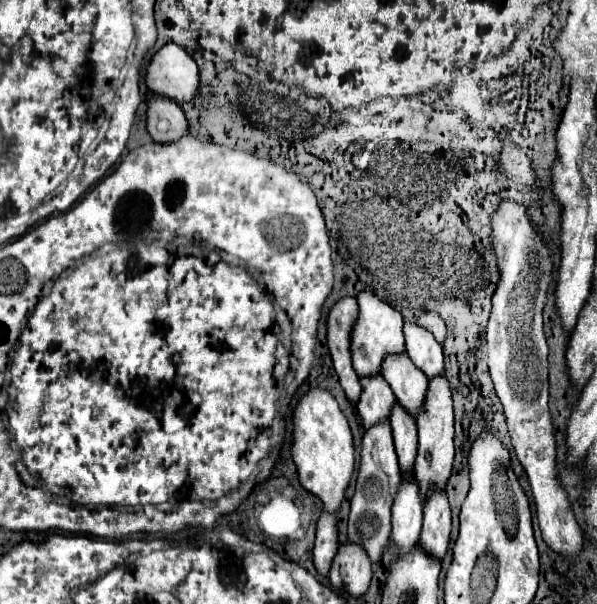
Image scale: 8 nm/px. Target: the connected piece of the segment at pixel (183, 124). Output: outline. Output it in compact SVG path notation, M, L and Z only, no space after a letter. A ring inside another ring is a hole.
M152 94L146 110L146 128L154 142L172 142L188 132L188 122L174 100Z

